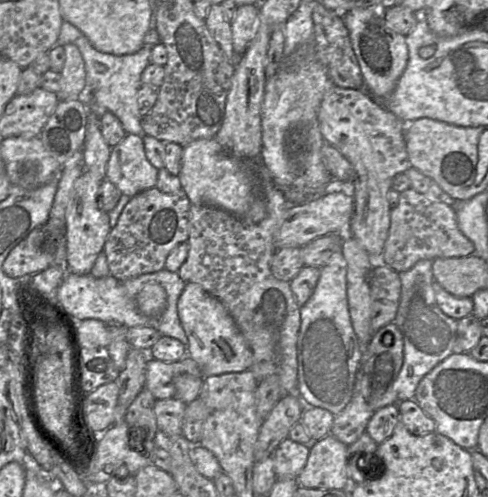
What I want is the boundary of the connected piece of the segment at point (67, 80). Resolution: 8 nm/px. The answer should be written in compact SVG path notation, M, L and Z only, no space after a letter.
M74 44L63 46L65 63L61 71L62 88L57 93L61 100L80 100L85 106L90 106L92 96L83 94L86 87L86 70L80 50Z

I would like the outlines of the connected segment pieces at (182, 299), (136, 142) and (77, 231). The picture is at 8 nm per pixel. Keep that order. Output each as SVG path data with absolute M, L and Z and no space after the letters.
M186 283L177 302L178 316L188 339L187 354L198 364L203 377L250 370L253 355L233 318L220 300L196 283Z
M127 134L119 144L112 147L106 168L106 179L115 185L122 195L132 198L145 190L156 187L158 173L159 170L146 157L143 137Z
M84 170L74 183L72 198L66 212L66 261L68 272L89 274L104 248L111 231L109 214L98 207L97 192L103 180Z

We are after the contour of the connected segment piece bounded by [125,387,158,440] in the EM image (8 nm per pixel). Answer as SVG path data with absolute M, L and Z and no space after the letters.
M145 387L130 404L125 414L125 421L131 427L146 429L149 439L155 440L158 426L154 413L156 398Z

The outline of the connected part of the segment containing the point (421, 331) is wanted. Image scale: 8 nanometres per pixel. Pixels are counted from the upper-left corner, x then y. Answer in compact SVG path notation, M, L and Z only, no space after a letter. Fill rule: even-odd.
M420 260L407 271L399 273L401 296L393 321L403 336L403 364L394 383L398 401L413 399L422 378L455 352L458 320L444 314L437 305L432 265L433 260Z

